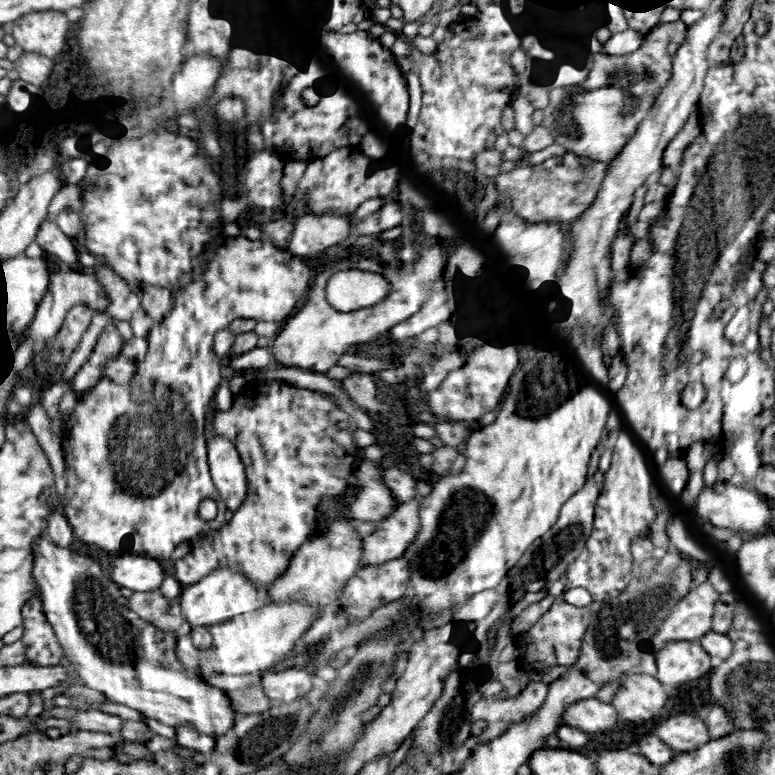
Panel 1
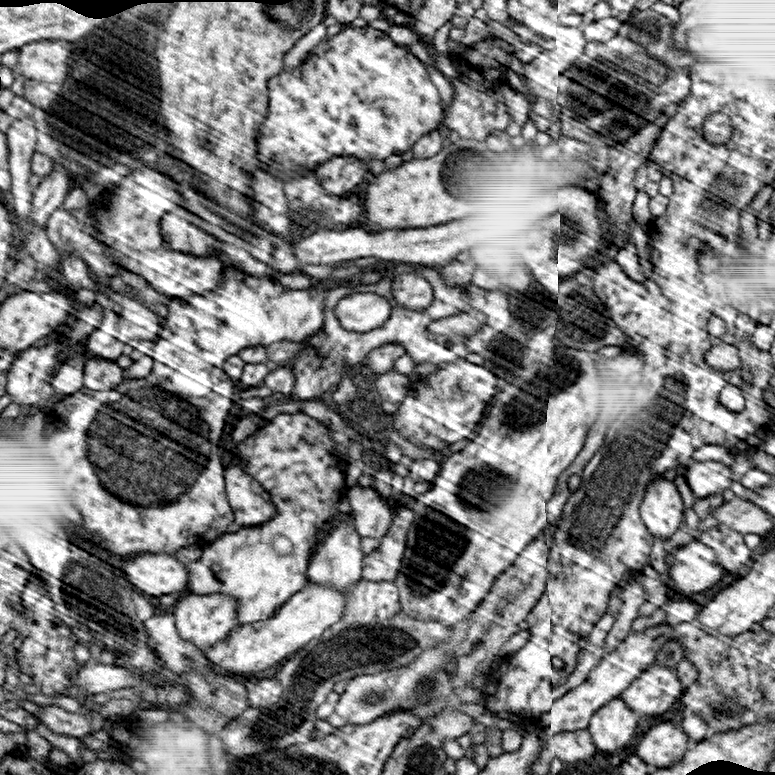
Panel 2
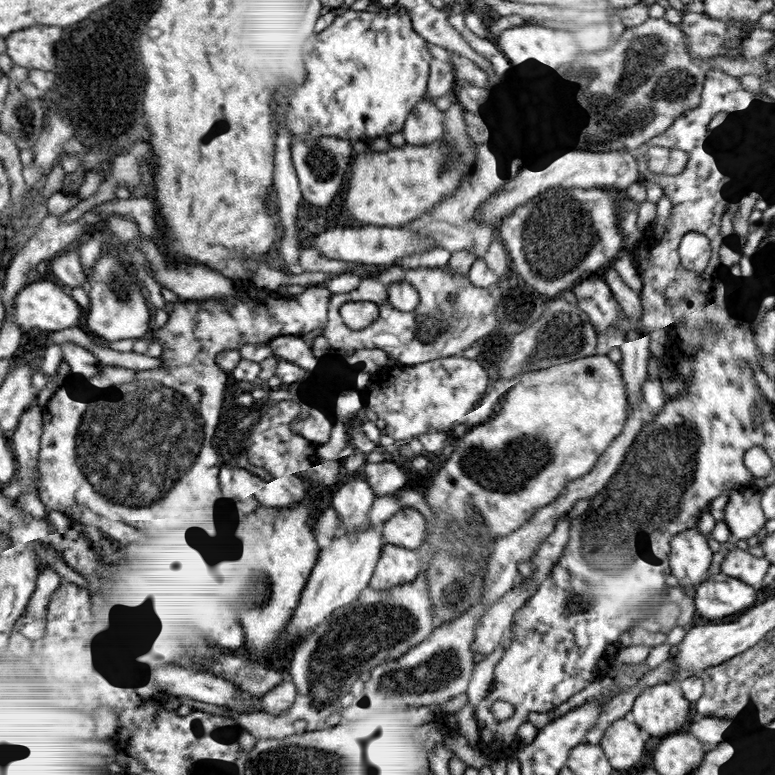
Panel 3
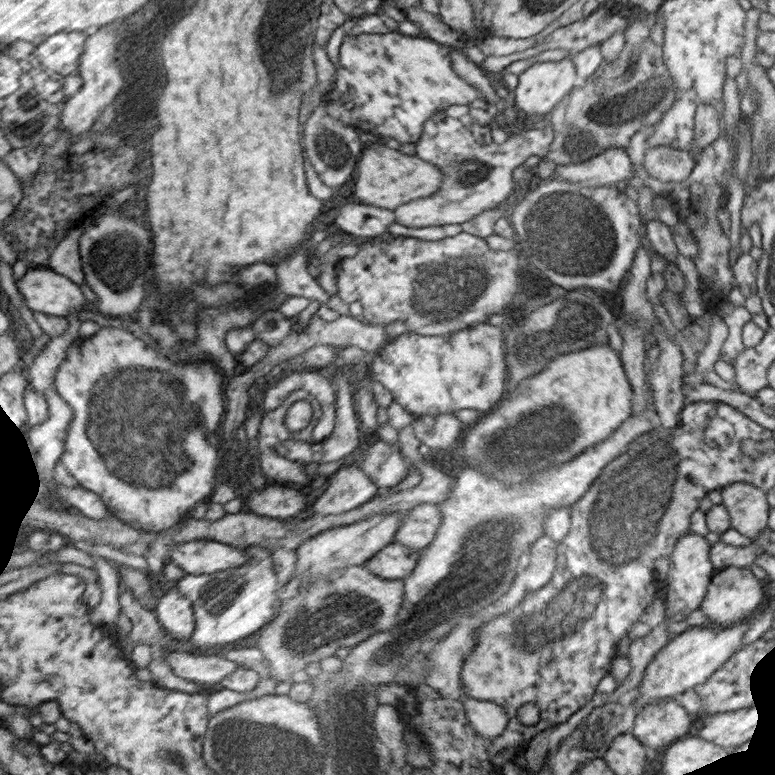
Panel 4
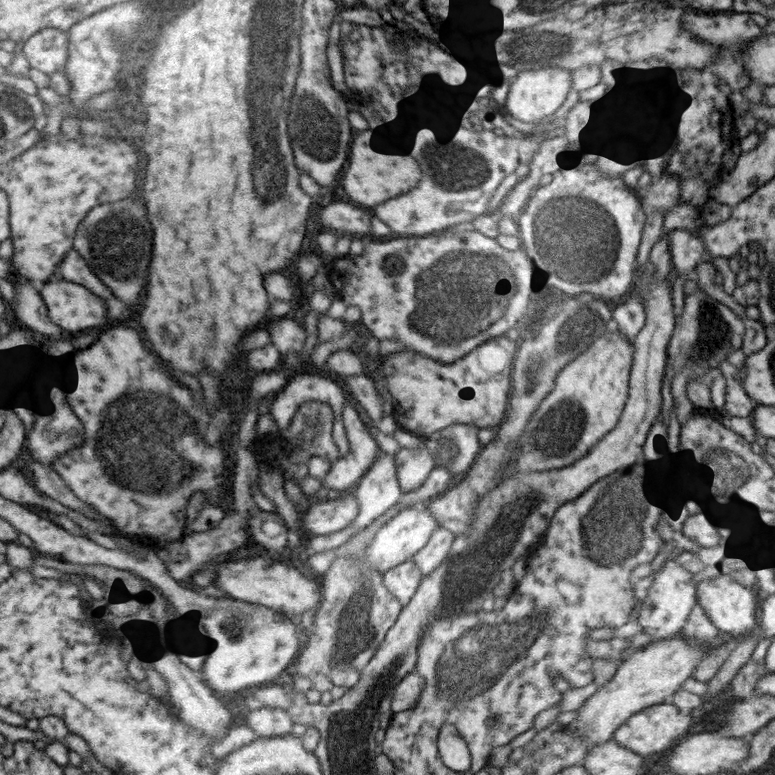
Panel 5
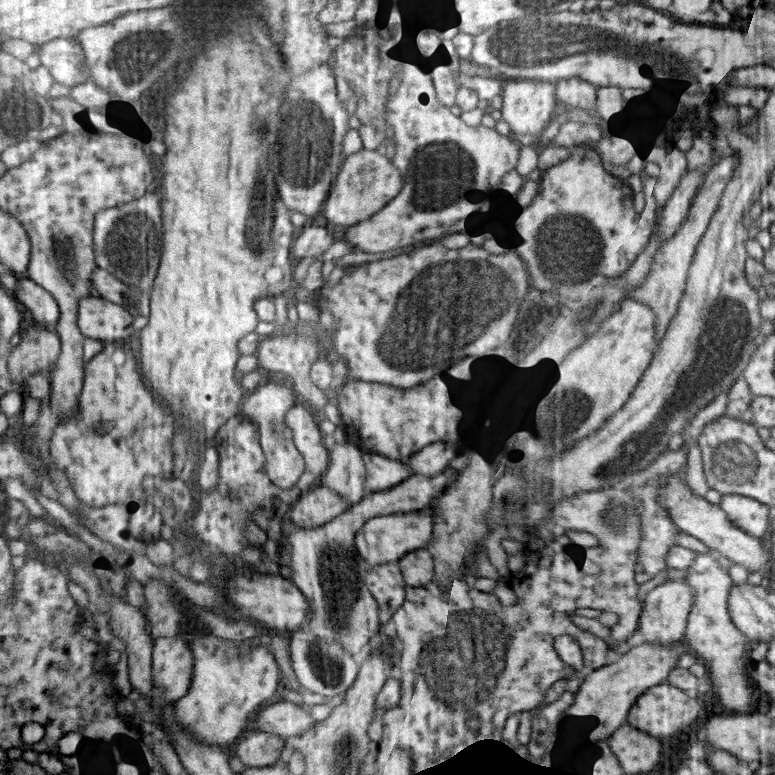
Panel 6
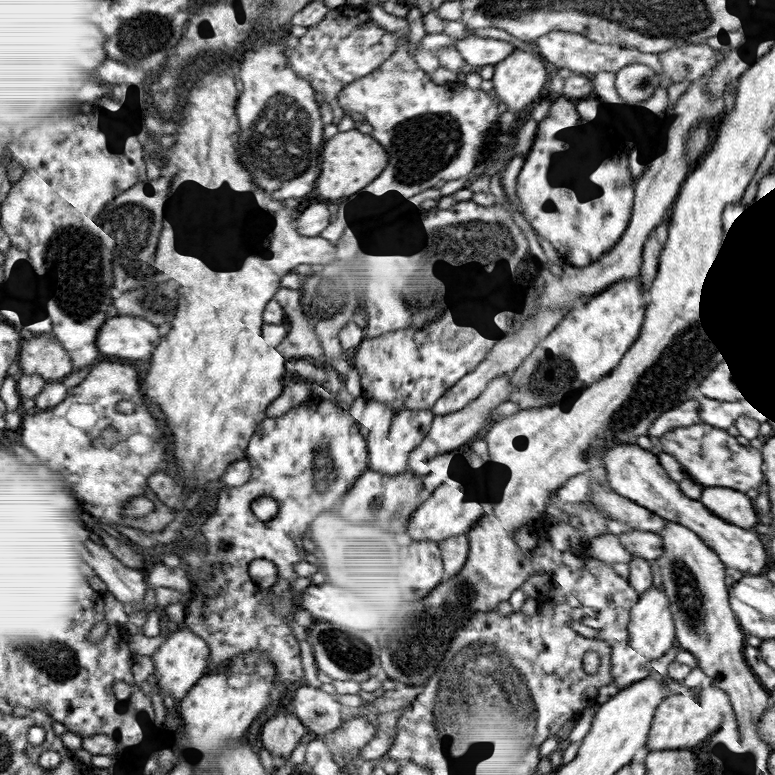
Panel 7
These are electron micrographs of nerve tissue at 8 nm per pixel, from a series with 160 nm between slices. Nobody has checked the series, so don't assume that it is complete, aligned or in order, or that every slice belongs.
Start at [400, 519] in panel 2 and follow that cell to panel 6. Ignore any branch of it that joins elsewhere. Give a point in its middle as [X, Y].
[418, 569]

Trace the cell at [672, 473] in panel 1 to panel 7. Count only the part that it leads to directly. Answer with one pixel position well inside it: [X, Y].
[730, 505]

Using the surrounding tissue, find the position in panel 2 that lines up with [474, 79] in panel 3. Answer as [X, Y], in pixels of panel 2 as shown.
[487, 108]

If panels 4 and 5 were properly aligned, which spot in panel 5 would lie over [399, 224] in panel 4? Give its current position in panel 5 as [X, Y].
[399, 226]

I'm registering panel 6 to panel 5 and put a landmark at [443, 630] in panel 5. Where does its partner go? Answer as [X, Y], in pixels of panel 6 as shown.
[437, 631]

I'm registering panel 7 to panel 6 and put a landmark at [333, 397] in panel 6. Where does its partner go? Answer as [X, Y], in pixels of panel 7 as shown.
[356, 360]

